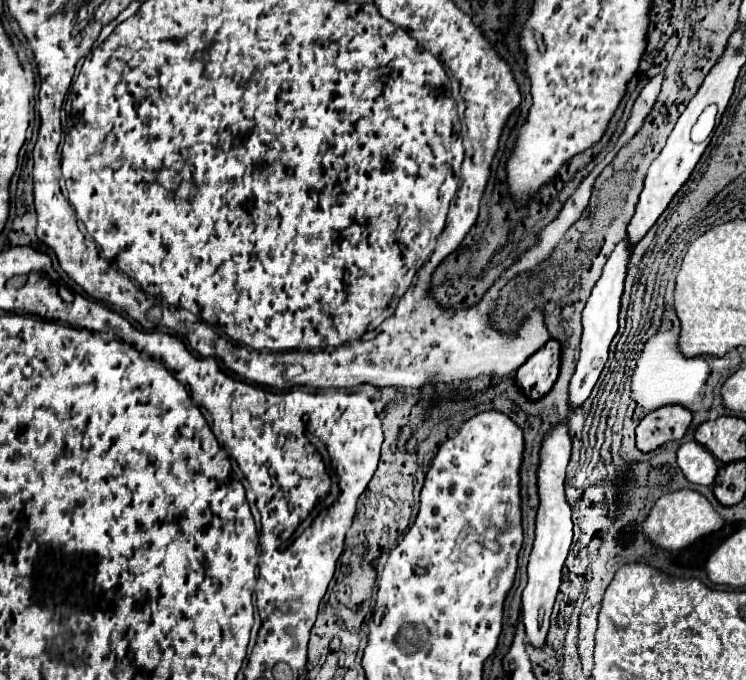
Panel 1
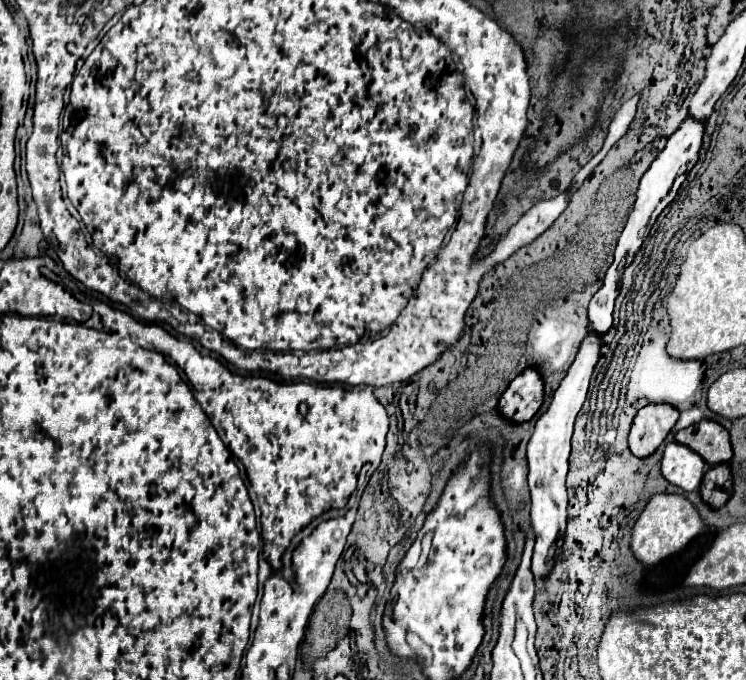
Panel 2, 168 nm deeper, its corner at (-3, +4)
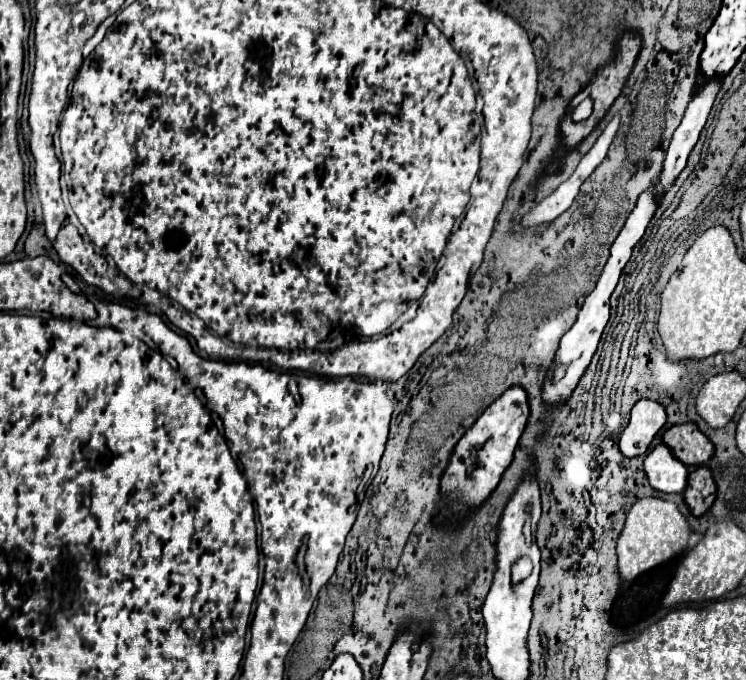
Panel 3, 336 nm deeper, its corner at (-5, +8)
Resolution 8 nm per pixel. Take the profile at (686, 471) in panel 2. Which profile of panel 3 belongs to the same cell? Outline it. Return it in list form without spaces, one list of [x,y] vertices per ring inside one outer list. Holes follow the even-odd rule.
[[[658,444],[644,460],[644,472],[650,486],[664,494],[680,494],[686,486],[688,466],[676,462],[664,444]]]

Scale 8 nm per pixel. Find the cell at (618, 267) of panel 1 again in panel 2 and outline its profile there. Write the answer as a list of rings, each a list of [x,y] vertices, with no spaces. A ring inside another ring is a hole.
[[[588,332],[588,336],[580,344],[574,364],[570,366],[566,378],[562,380],[560,388],[556,390],[550,408],[538,418],[534,434],[528,442],[528,464],[530,464],[528,484],[530,484],[530,492],[532,492],[532,532],[536,536],[532,572],[534,572],[536,584],[544,582],[550,576],[550,572],[562,552],[564,532],[566,532],[566,524],[568,524],[566,474],[568,474],[568,458],[570,458],[570,440],[574,434],[576,414],[582,410],[582,404],[586,400],[586,392],[590,386],[594,366],[600,360],[602,344],[604,344],[602,334]]]

